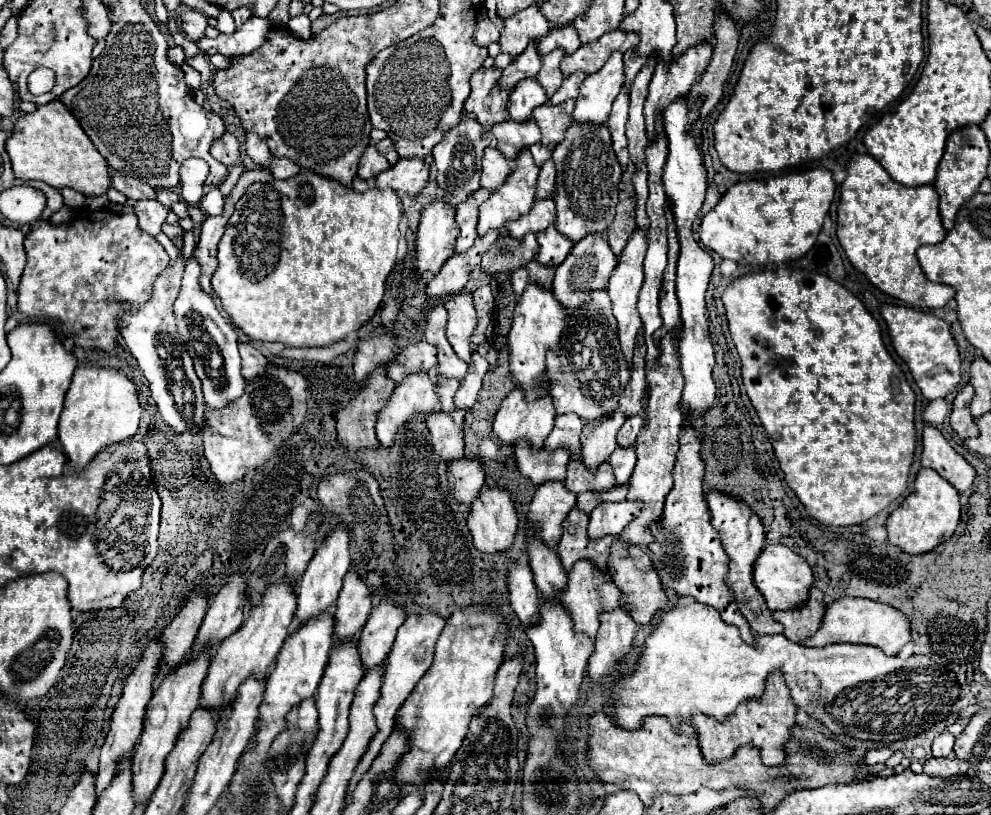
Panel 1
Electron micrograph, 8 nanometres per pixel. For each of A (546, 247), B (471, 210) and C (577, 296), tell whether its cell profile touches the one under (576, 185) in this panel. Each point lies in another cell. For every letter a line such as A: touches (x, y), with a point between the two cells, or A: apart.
A: touches (562, 233)
B: apart
C: touches (588, 235)

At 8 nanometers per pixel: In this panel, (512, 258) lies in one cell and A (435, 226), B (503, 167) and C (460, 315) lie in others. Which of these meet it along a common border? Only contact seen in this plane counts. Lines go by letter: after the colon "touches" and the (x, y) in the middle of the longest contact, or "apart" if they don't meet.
A: apart
B: apart
C: apart

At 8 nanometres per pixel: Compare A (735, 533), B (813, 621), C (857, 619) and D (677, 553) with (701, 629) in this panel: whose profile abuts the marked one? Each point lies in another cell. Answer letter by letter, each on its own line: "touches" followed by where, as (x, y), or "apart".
A: touches (769, 634)
B: touches (790, 639)
C: touches (851, 643)
D: touches (728, 623)

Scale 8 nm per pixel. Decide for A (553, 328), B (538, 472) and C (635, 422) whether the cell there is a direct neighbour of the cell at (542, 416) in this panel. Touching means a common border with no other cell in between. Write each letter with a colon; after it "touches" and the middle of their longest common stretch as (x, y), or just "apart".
A: touches (528, 397)
B: touches (530, 443)
C: apart

